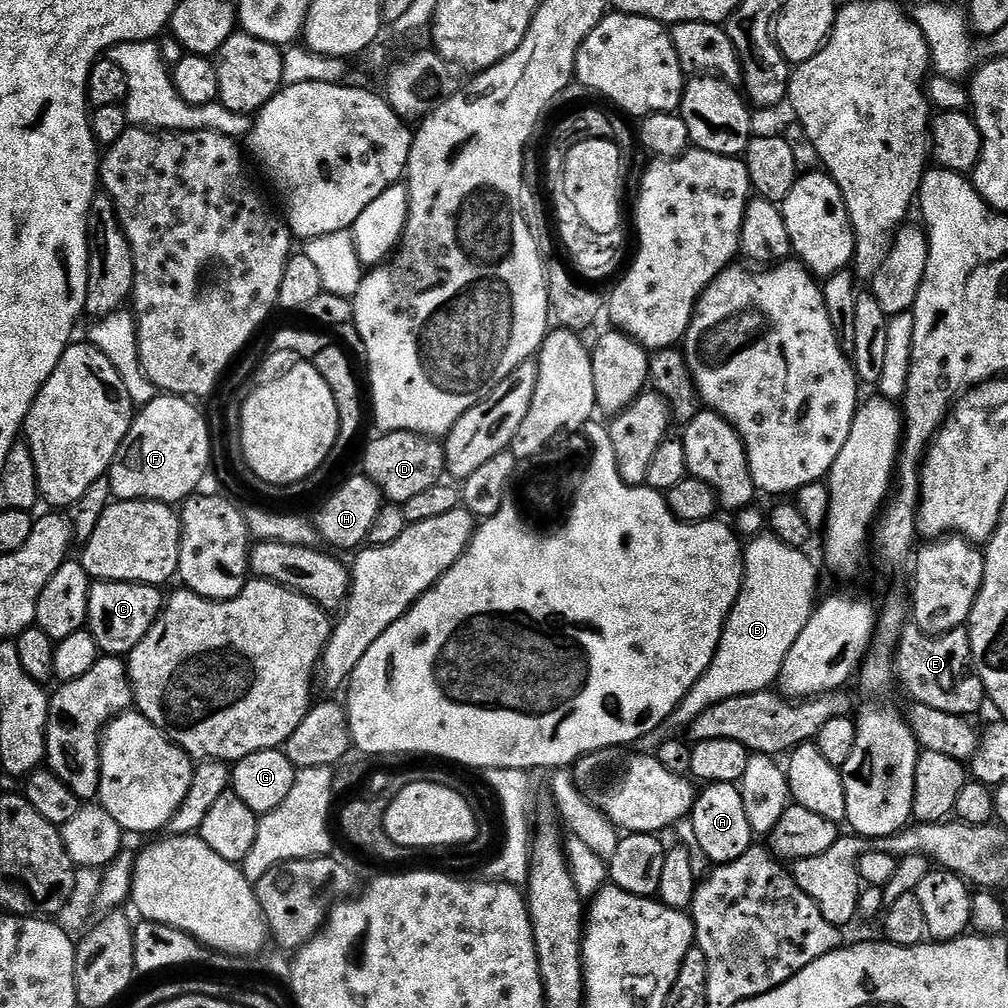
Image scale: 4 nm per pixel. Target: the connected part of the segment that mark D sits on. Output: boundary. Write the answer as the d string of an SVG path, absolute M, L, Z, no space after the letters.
M414 432L376 434L364 448L362 472L374 482L374 486L387 503L403 506L410 502L410 498L430 490L430 486L441 483L446 472L444 449L435 439L417 436Z

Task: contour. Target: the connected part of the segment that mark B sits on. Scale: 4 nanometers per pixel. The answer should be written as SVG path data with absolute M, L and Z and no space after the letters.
M771 534L754 536L747 541L744 548L744 581L724 624L718 650L710 666L704 671L704 676L694 682L686 698L676 707L670 721L671 727L687 729L688 724L698 718L698 714L702 714L702 710L710 710L710 706L726 698L771 689L779 681L786 654L790 654L790 646L798 642L798 634L802 634L802 626L806 626L806 622L812 617L812 609L818 600L816 568L808 554L794 546L786 546L786 542Z

